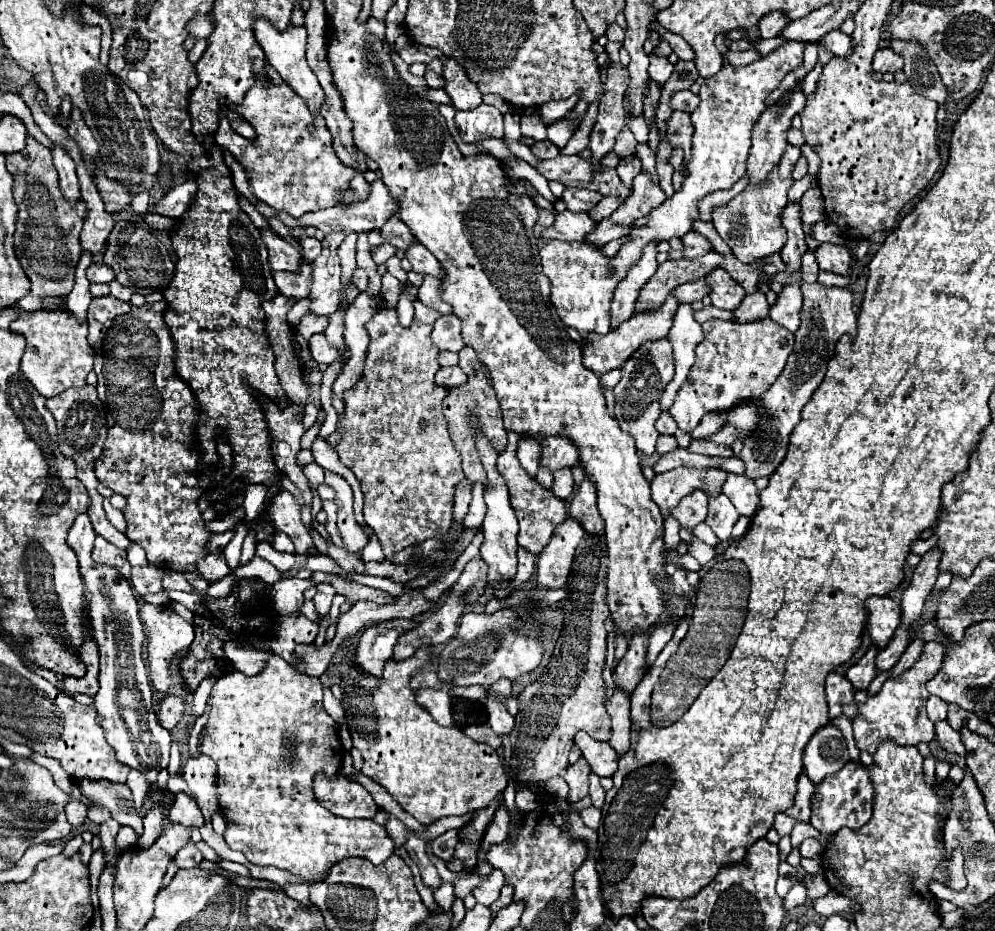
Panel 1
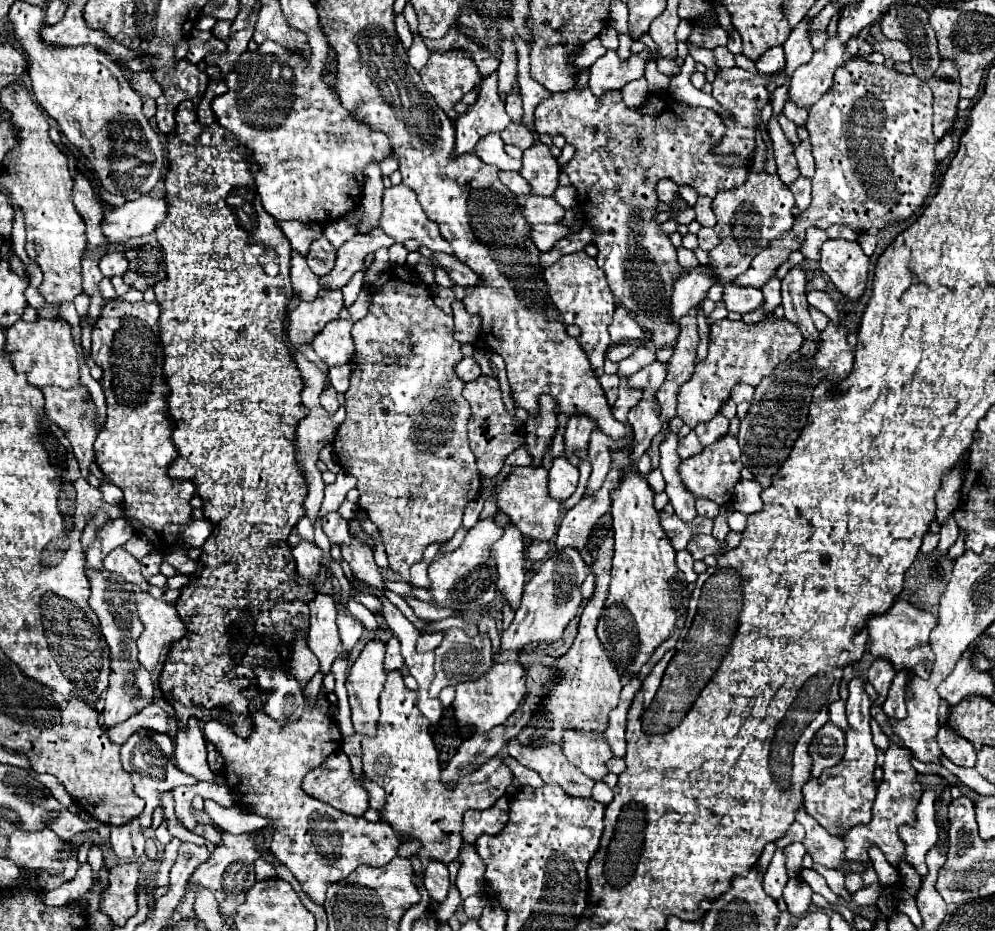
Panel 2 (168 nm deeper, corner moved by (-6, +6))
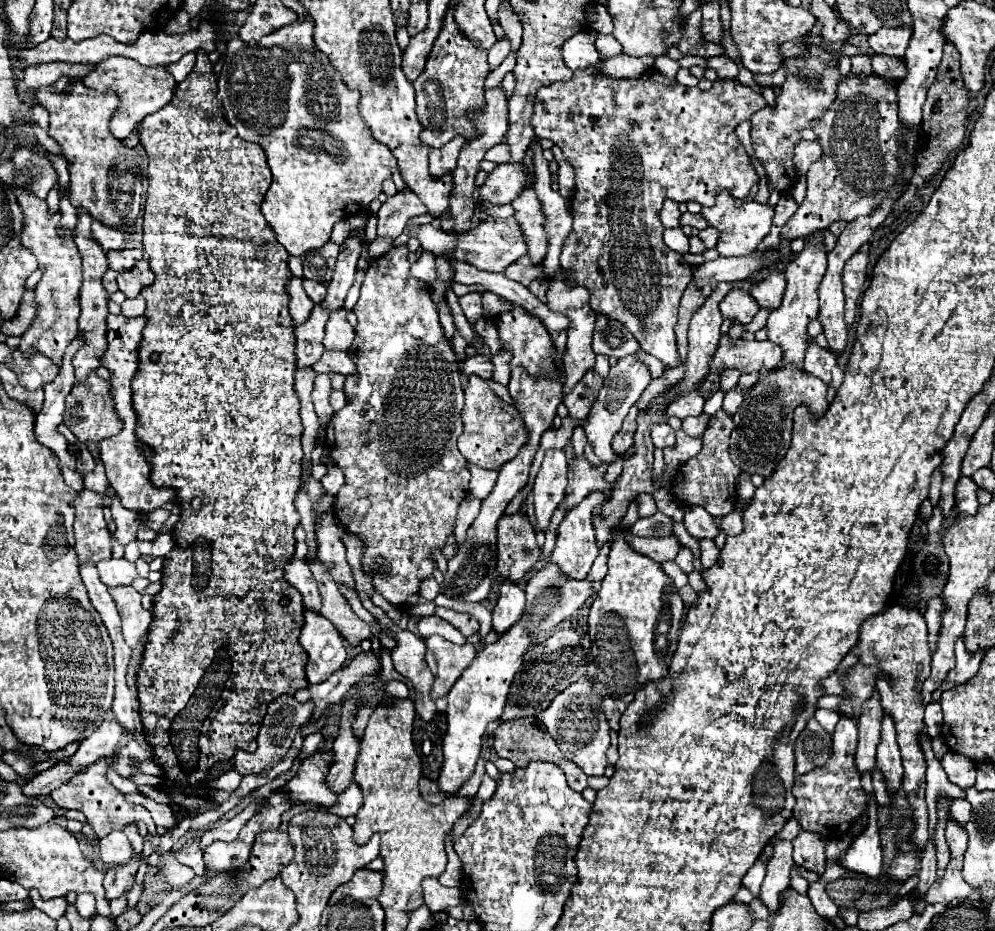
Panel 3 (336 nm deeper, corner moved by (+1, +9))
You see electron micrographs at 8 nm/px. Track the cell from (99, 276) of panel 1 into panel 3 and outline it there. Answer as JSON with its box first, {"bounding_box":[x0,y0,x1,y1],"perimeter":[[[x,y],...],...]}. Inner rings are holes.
{"bounding_box":[107,249,147,273],"perimeter":[[[123,249],[123,251],[115,251],[115,253],[107,253],[109,259],[109,267],[123,273],[135,267],[137,261],[147,259],[147,253],[141,249]]]}

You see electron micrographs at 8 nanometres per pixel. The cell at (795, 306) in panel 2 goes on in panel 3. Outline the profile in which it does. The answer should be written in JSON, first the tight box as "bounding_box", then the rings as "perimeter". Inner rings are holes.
{"bounding_box":[805,339,837,385],"perimeter":[[[809,339],[809,349],[805,353],[805,371],[813,377],[819,377],[825,385],[831,385],[831,371],[837,365],[837,359],[829,349],[819,349],[813,339]]]}

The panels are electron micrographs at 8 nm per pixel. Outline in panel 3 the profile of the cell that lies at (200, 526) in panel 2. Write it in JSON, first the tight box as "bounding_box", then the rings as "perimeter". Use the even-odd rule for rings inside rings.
{"bounding_box":[145,531,175,561],"perimeter":[[[169,531],[169,533],[159,533],[157,539],[153,541],[151,553],[145,555],[145,559],[147,559],[147,561],[153,561],[153,559],[157,559],[157,557],[165,557],[173,547],[175,547],[175,541],[173,541],[171,531]]]}

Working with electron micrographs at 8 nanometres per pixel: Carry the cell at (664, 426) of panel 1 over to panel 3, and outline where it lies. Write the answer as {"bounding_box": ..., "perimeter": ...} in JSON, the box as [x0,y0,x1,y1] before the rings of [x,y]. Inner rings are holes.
{"bounding_box":[651,423,675,449],"perimeter":[[[659,423],[651,429],[651,441],[655,447],[661,447],[661,449],[671,447],[675,445],[675,431],[667,423]]]}

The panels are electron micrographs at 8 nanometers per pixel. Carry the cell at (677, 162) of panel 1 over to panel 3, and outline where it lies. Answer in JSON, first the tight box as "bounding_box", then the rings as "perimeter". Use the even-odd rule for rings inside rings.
{"bounding_box":[533,63,767,367],"perimeter":[[[599,63],[587,69],[579,69],[575,71],[571,81],[565,83],[555,83],[549,87],[539,89],[537,93],[537,101],[535,101],[535,113],[533,113],[533,129],[539,137],[547,137],[551,139],[567,157],[567,161],[575,167],[575,179],[577,179],[577,187],[575,187],[575,195],[571,199],[571,217],[573,217],[573,231],[569,233],[569,237],[563,243],[561,249],[561,269],[563,269],[563,277],[569,283],[569,287],[585,287],[591,293],[591,309],[595,313],[607,315],[611,319],[617,319],[619,323],[623,323],[633,337],[639,341],[641,351],[657,357],[665,367],[679,367],[681,359],[677,353],[677,345],[675,345],[675,323],[677,323],[677,309],[679,309],[679,299],[687,287],[687,283],[693,279],[693,269],[683,261],[683,257],[675,251],[671,251],[665,243],[663,243],[663,225],[659,221],[659,211],[663,207],[665,197],[673,199],[677,203],[687,203],[687,201],[699,201],[701,205],[715,205],[715,197],[721,191],[729,191],[733,197],[745,199],[751,191],[753,185],[759,183],[759,175],[751,163],[749,153],[745,151],[743,143],[739,141],[735,127],[745,121],[751,119],[751,113],[763,109],[767,105],[767,101],[763,99],[763,95],[751,91],[749,87],[741,85],[737,79],[717,79],[713,83],[713,87],[709,91],[701,91],[699,87],[685,87],[681,83],[677,83],[677,79],[671,77],[663,77],[661,73],[657,73],[655,69],[649,69],[647,73],[633,77],[633,79],[613,79],[607,77],[599,71]]]}

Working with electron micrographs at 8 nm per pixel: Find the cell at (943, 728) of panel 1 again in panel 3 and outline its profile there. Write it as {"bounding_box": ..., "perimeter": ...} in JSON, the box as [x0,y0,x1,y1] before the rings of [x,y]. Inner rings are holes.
{"bounding_box":[941,753,977,789],"perimeter":[[[947,753],[941,759],[941,765],[949,777],[951,783],[955,783],[961,789],[969,789],[975,785],[975,771],[977,767],[971,765],[971,761],[963,761],[963,757],[959,757],[959,753]]]}

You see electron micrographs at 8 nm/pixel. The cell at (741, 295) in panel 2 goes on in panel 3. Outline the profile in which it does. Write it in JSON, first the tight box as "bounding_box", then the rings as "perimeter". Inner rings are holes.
{"bounding_box":[719,289,759,323],"perimeter":[[[731,289],[725,299],[719,303],[719,311],[725,319],[733,319],[739,323],[751,323],[755,313],[759,311],[755,299],[741,289]]]}

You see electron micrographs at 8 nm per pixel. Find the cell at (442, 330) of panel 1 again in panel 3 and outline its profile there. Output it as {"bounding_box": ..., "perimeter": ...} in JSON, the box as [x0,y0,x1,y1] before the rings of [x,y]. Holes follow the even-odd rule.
{"bounding_box":[459,291,483,323],"perimeter":[[[473,291],[473,293],[467,293],[467,295],[459,297],[459,303],[461,303],[461,309],[463,309],[469,323],[475,323],[479,317],[483,317],[481,293],[479,291]]]}

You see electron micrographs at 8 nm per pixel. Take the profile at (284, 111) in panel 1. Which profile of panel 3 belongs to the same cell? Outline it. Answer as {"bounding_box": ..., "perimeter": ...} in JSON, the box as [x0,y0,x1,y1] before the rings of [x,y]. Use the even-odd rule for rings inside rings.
{"bounding_box":[219,19,397,257],"perimeter":[[[307,19],[303,23],[293,23],[293,25],[287,25],[287,27],[279,29],[279,31],[273,31],[271,35],[267,35],[267,37],[263,37],[259,41],[249,41],[247,43],[247,41],[241,41],[235,35],[235,37],[231,37],[227,41],[225,63],[223,63],[223,69],[219,73],[219,99],[223,101],[227,121],[237,129],[241,139],[259,143],[265,149],[265,153],[267,153],[267,163],[269,163],[273,181],[271,181],[271,187],[265,193],[265,201],[263,201],[261,213],[263,213],[265,221],[269,223],[269,227],[273,229],[277,243],[281,243],[289,251],[289,255],[295,255],[295,257],[301,257],[307,249],[323,247],[329,241],[331,229],[333,229],[333,225],[337,221],[347,219],[347,217],[351,217],[351,215],[355,215],[359,211],[365,211],[369,207],[369,203],[373,199],[377,199],[377,195],[381,193],[381,183],[385,179],[389,179],[393,175],[393,171],[397,169],[397,159],[393,157],[389,147],[373,139],[371,129],[367,127],[367,123],[359,115],[359,91],[347,89],[347,85],[341,79],[341,75],[335,73],[335,67],[327,61],[327,57],[319,49],[315,49],[315,43],[311,41],[311,29],[313,29],[311,19]]]}

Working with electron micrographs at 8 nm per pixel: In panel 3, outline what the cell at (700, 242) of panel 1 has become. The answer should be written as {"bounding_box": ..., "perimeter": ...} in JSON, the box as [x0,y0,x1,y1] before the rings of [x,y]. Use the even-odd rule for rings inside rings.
{"bounding_box":[699,227,719,249],"perimeter":[[[707,227],[707,229],[699,231],[699,239],[705,243],[705,247],[707,247],[707,249],[711,249],[711,247],[715,247],[715,245],[717,245],[719,233],[717,233],[717,229],[715,229],[715,227]]]}

